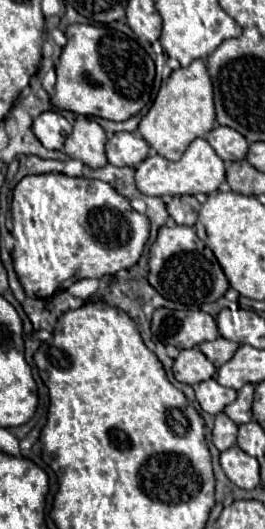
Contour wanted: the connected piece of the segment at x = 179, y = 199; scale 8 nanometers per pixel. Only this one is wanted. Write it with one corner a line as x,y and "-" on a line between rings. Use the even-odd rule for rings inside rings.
173,196
173,200
167,204
169,216
183,226
193,226
199,212
199,202
195,196

